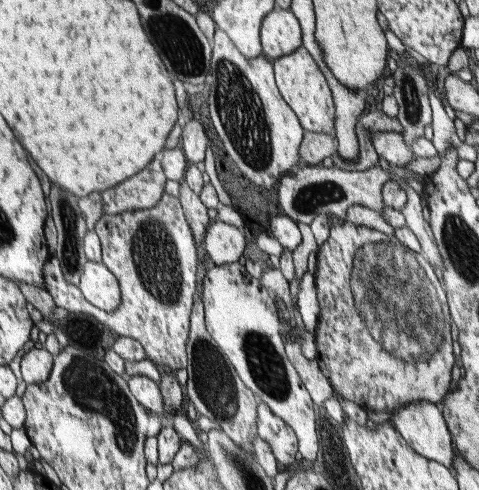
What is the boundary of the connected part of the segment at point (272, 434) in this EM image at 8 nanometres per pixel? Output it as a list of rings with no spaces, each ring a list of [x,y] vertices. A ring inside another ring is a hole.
[[[261,400],[257,402],[257,434],[267,442],[279,464],[291,466],[295,452],[299,452],[299,442],[295,442],[293,428],[283,418],[275,416]]]

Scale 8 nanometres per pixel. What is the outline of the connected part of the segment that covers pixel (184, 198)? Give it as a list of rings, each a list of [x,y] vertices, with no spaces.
[[[179,180],[179,200],[183,202],[183,212],[185,212],[185,218],[191,226],[191,230],[195,230],[195,242],[199,242],[199,246],[201,246],[203,236],[209,226],[207,206],[199,200],[199,194],[195,194],[185,180]]]

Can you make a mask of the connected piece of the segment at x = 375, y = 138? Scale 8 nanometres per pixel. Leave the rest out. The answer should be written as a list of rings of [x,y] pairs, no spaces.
[[[379,132],[371,134],[371,144],[377,154],[381,154],[389,164],[395,166],[407,166],[411,160],[415,160],[415,154],[407,146],[401,134],[397,132]]]

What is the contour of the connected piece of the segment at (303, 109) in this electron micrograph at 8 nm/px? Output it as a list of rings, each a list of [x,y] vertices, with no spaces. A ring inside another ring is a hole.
[[[297,48],[287,56],[275,58],[271,64],[275,66],[275,80],[279,84],[279,92],[283,92],[285,102],[291,106],[291,110],[299,114],[303,128],[335,136],[335,102],[331,96],[331,88],[313,56],[305,48]]]

